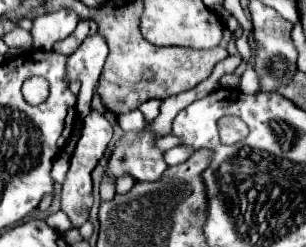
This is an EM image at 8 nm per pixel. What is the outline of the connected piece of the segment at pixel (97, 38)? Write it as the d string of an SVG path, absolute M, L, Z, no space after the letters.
M100 34L88 36L78 46L78 50L68 56L66 82L70 84L78 80L82 84L82 116L90 112L90 100L92 100L94 86L98 82L106 56L108 56L108 46Z

